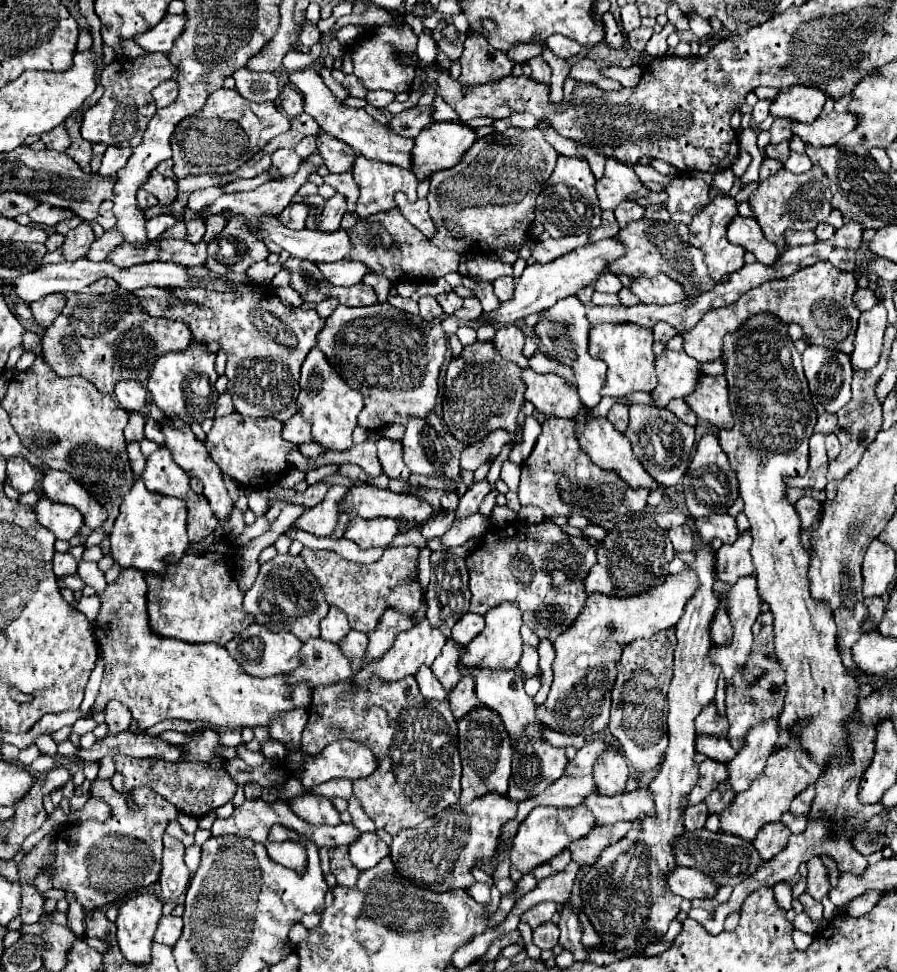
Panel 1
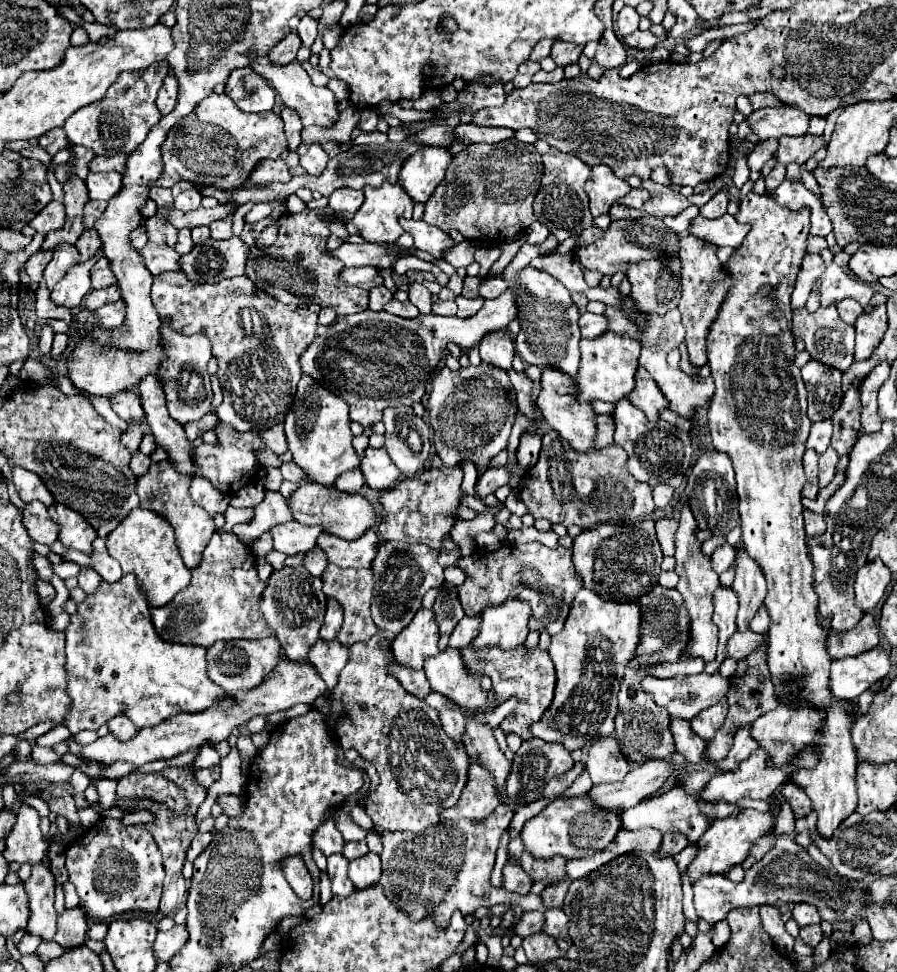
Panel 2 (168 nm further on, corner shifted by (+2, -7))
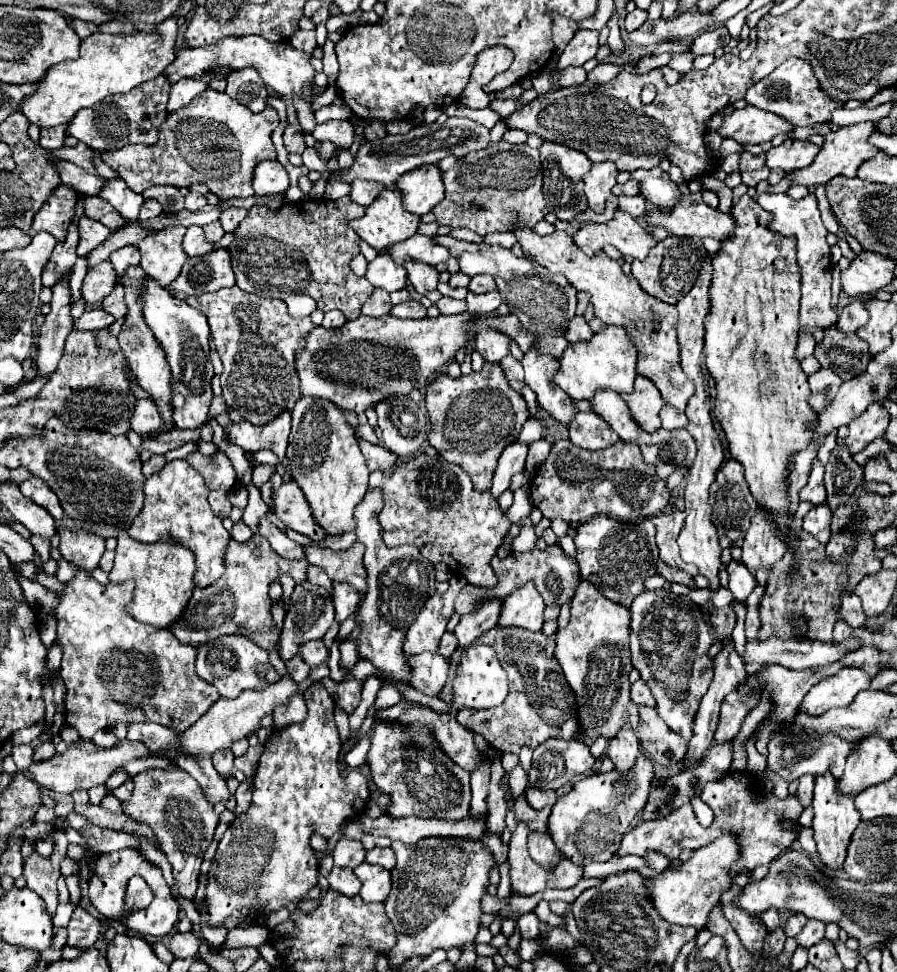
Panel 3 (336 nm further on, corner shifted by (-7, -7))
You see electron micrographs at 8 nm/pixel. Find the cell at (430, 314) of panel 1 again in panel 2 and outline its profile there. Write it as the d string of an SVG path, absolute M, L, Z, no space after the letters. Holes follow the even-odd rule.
M421 283L411 285L409 287L409 301L419 309L421 315L429 315L431 313L433 301L431 301L431 293L427 291L425 285L421 285Z

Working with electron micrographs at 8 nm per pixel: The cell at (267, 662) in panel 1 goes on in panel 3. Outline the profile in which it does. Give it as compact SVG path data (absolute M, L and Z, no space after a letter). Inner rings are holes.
M226 635L218 637L214 641L208 641L204 645L198 645L198 655L196 655L196 673L200 679L206 683L214 685L224 699L236 699L242 691L254 689L256 685L264 683L264 677L260 679L256 675L256 665L264 665L268 669L268 653L254 645L250 639L238 637L238 635Z

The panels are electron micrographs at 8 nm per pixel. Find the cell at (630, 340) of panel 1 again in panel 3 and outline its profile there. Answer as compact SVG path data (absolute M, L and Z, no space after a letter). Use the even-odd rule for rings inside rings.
M606 325L592 335L588 341L568 345L558 357L558 371L552 381L566 391L572 399L588 399L596 389L612 389L618 393L632 391L636 379L636 347L630 345L628 335L622 327Z

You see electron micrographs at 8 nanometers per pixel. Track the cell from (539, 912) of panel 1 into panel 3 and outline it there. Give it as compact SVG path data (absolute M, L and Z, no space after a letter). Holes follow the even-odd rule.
M532 911L522 915L518 919L518 931L520 931L522 939L536 939L538 937L538 925L540 925L540 919Z

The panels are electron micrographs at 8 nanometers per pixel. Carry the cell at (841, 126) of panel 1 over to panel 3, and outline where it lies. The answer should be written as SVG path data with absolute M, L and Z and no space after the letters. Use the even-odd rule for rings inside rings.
M786 139L782 145L766 151L766 167L770 167L770 169L780 167L784 171L804 169L812 163L812 159L816 157L818 151L820 149L810 141Z

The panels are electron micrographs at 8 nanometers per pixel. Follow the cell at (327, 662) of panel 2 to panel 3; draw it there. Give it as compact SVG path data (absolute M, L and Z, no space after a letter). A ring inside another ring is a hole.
M322 639L302 643L299 647L298 655L300 655L304 663L312 669L318 667L320 663L328 661L328 651L326 651Z

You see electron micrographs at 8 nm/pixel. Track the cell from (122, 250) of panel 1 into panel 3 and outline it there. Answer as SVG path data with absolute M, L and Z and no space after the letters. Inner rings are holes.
M104 261L104 263L98 263L88 269L80 291L88 303L98 303L106 295L110 295L114 285L116 285L116 273L112 271L112 265L108 261Z

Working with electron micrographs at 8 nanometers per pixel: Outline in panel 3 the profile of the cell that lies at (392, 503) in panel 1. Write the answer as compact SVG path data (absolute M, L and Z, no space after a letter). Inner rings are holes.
M282 483L278 489L272 489L272 501L272 511L286 527L314 541L322 541L326 537L324 531L316 527L312 511L308 511L308 501L304 499L304 493L300 493L300 487L296 487L296 483Z

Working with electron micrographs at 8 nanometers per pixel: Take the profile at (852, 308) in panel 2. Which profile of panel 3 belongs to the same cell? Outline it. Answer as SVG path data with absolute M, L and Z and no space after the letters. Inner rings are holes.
M852 299L840 313L836 327L840 331L856 331L860 325L868 323L868 313L864 311L864 299Z

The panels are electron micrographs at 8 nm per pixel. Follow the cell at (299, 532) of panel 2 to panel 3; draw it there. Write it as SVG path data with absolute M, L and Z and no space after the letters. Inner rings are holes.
M266 517L258 523L258 533L270 543L270 547L284 559L302 559L304 551L298 543L294 543L286 533L282 533L274 523L270 523Z

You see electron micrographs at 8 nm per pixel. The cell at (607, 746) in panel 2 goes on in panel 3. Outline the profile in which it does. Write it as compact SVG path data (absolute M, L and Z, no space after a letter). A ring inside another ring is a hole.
M622 725L616 737L610 739L606 747L606 755L614 761L618 771L630 771L638 753L640 753L638 735L630 725Z

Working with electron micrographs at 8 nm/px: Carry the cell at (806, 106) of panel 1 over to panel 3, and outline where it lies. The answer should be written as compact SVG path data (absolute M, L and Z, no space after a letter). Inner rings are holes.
M746 105L740 111L732 111L724 117L718 133L724 139L734 139L738 143L760 145L772 141L774 135L790 133L794 127L788 125L786 119L772 115L770 111L762 111L754 105Z

